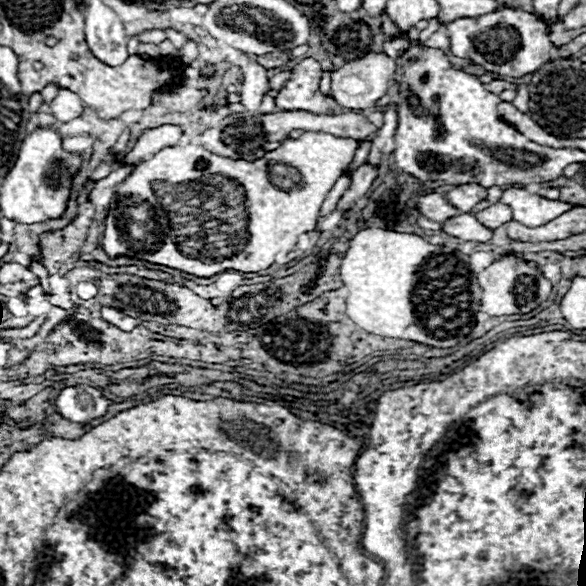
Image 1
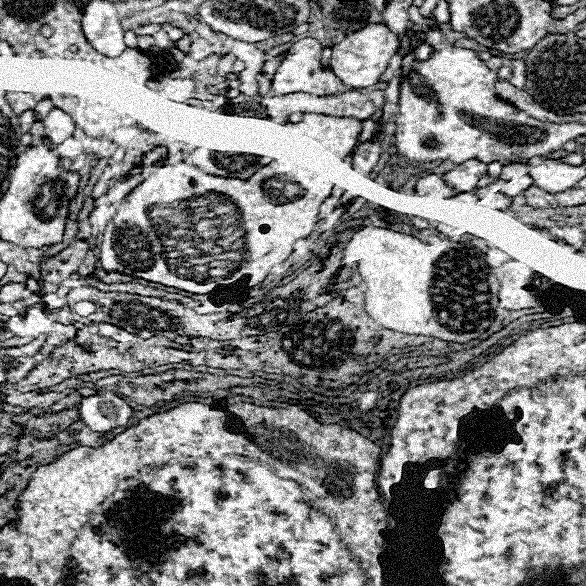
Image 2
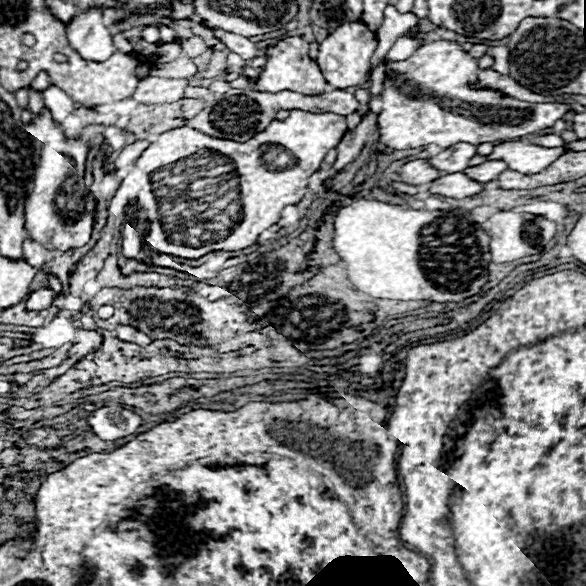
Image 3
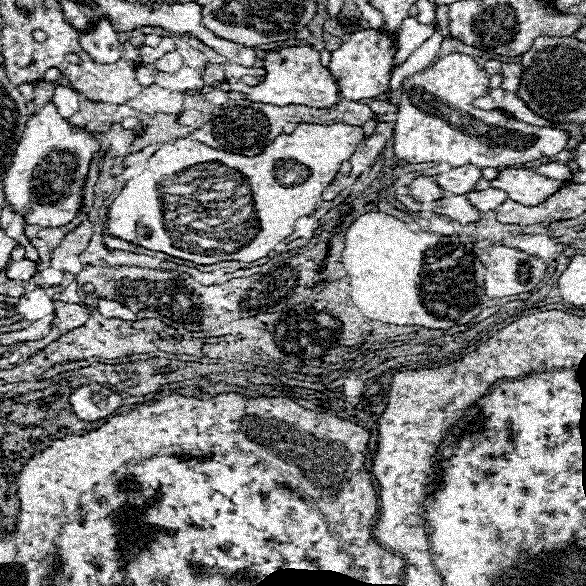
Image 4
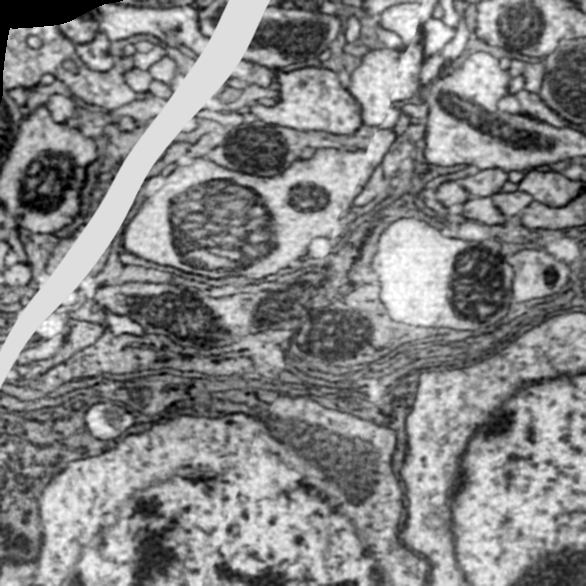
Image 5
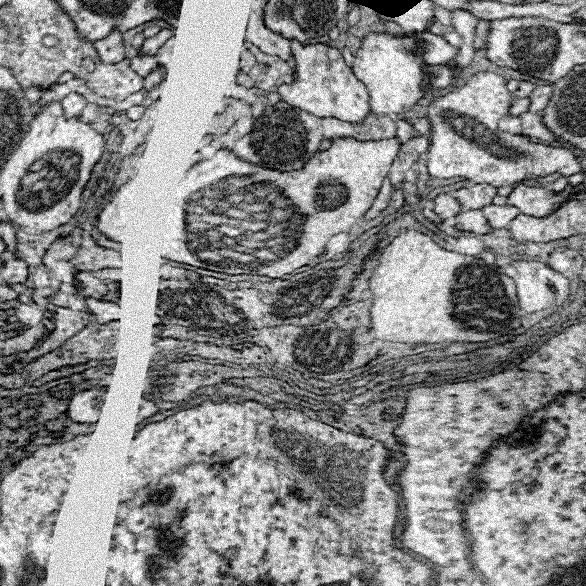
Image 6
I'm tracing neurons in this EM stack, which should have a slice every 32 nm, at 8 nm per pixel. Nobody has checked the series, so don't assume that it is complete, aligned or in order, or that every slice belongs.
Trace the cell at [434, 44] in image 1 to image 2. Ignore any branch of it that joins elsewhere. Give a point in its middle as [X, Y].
[441, 14]

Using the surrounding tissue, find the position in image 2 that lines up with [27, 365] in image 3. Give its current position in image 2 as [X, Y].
[5, 352]

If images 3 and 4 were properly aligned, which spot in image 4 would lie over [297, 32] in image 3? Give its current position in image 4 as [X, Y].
[305, 43]

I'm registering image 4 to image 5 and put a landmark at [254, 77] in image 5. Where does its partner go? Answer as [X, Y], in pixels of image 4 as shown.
[234, 54]

